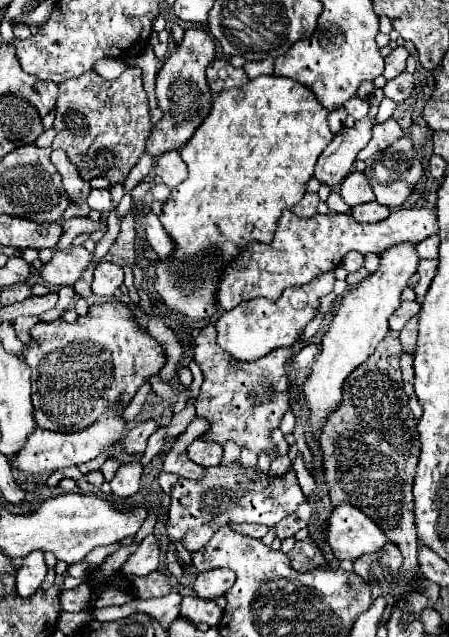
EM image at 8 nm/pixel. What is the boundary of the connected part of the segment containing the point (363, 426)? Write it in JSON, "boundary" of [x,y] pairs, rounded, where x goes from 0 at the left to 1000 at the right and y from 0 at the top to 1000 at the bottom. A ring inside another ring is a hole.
{"boundary":[[[860,527],[820,568],[797,575],[797,581],[766,597],[762,631],[726,656],[708,694],[722,716],[722,750],[739,791],[775,788],[837,816],[855,838],[864,838],[864,848],[886,854],[900,873],[891,901],[909,907],[909,901],[935,901],[927,879],[935,857],[922,829],[918,782],[935,694],[927,659],[891,593],[886,568],[895,553],[891,534]]]}

